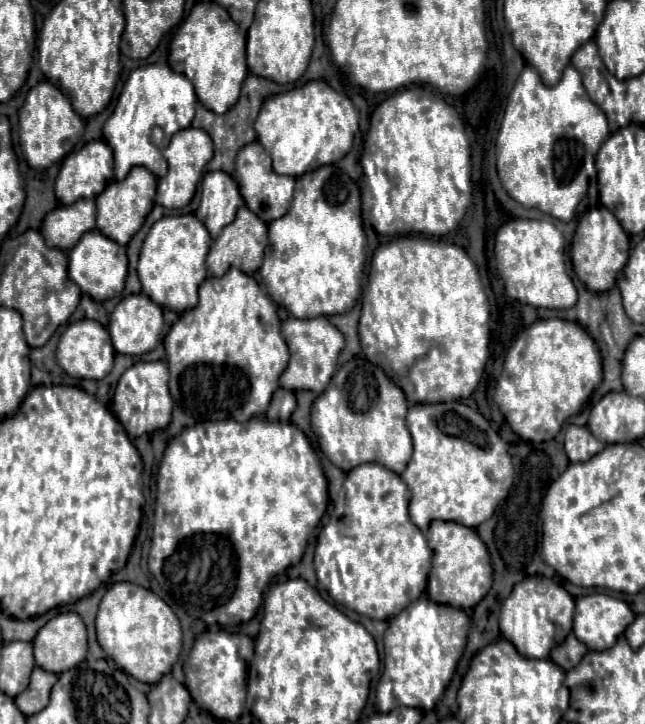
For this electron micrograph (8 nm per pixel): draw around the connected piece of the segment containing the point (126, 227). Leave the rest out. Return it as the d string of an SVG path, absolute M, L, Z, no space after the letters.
M132 167L126 179L122 181L112 181L108 187L96 197L96 221L98 221L98 231L102 235L108 235L112 241L126 245L132 235L142 227L146 215L150 213L154 205L154 195L156 195L156 175L150 173L146 167Z

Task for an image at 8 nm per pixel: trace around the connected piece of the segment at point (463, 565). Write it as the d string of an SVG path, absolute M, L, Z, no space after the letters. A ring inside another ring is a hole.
M432 521L426 539L434 551L432 571L428 577L430 599L450 607L460 607L464 611L472 609L492 585L492 565L484 541L478 537L476 529L448 521Z

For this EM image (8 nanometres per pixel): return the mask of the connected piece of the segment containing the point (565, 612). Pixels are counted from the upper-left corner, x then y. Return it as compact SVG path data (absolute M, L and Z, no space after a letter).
M534 575L516 583L510 597L502 603L500 613L500 631L502 637L520 647L520 655L544 659L548 651L572 631L574 615L574 597L550 577Z

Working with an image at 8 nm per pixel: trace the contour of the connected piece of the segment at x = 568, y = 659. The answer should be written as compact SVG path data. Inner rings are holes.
M572 633L564 639L564 643L560 643L558 647L554 647L550 651L550 659L554 663L558 663L560 667L564 667L564 671L568 671L568 667L574 667L576 663L580 663L580 659L586 655L586 645L580 643Z

